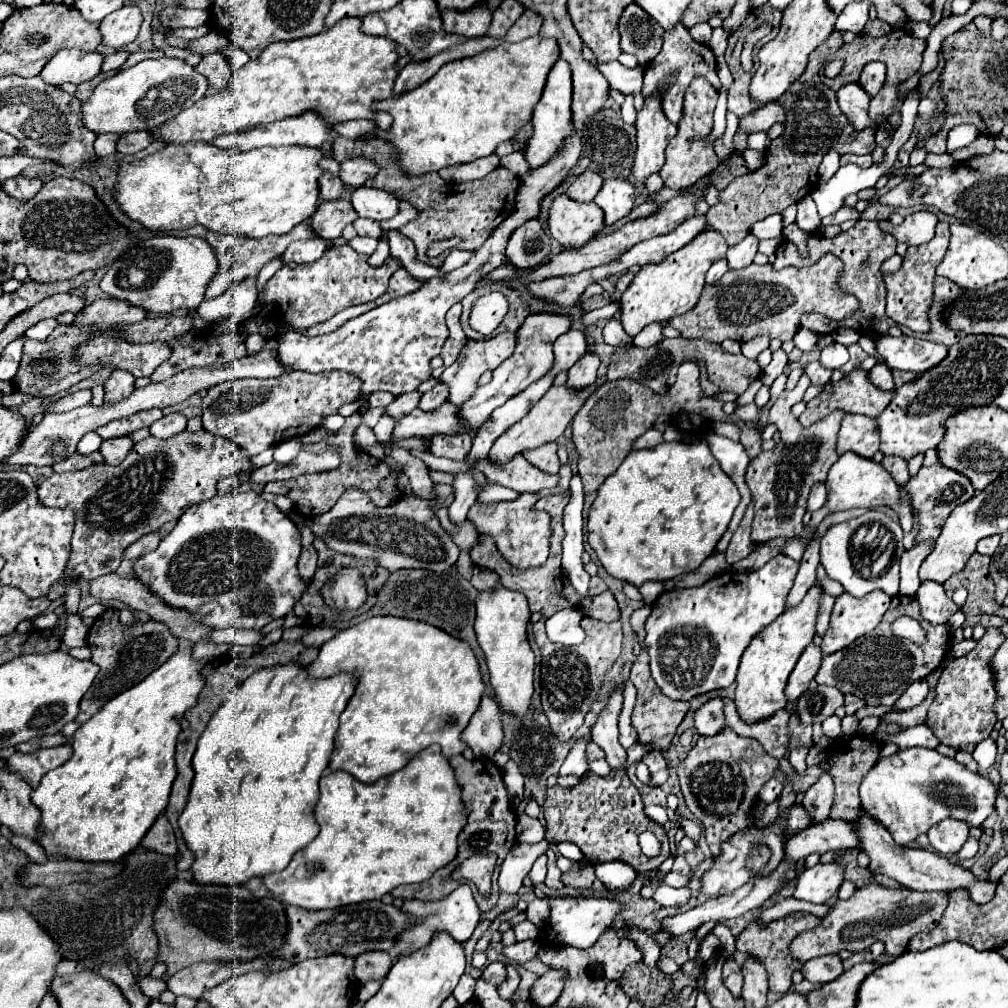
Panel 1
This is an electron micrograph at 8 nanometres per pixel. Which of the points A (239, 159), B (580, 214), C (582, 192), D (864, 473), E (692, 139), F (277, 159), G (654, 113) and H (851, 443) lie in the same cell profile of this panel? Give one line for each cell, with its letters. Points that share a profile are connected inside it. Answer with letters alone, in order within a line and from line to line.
A F
B
C
D
E
G
H

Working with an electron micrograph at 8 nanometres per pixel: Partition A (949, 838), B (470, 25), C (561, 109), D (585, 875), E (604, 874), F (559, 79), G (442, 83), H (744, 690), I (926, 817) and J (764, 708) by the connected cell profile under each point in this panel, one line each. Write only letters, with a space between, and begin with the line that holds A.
A
B
C F
D
E
G
H J
I

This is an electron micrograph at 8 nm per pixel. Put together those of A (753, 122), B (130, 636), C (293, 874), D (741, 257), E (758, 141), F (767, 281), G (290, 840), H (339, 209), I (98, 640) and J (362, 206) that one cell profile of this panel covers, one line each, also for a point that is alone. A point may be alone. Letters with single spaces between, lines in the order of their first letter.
A
B I
C
D
E
F
G
H
J

